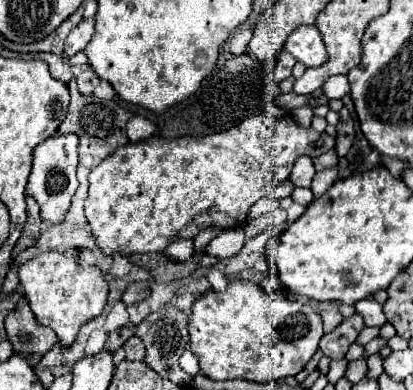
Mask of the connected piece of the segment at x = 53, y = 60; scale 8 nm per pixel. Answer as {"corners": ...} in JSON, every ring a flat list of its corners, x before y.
{"corners":[[34,54,34,58,46,60,48,66,50,66,50,74,52,74,56,80,60,80,60,82,64,82,64,84,70,82,72,70,70,70,70,64,68,64,66,58,56,56,56,54]]}

